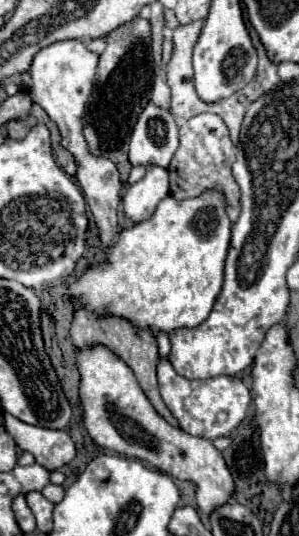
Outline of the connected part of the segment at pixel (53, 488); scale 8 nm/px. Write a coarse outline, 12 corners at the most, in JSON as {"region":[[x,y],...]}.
{"region":[[53,483],[45,485],[43,493],[49,501],[59,503],[65,489]]}

